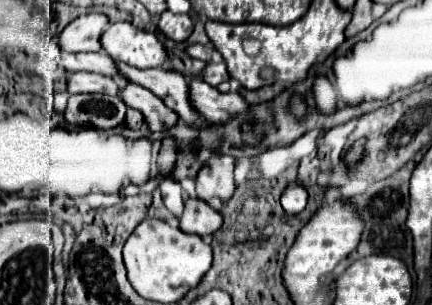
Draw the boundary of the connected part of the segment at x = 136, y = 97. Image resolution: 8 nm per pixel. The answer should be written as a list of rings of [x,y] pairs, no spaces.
[[[127,83],[119,89],[119,93],[127,107],[139,109],[145,115],[145,121],[153,133],[167,131],[169,127],[173,127],[177,123],[177,113],[171,111],[169,107],[165,107],[165,103],[161,103],[161,99],[157,99],[145,87]]]

